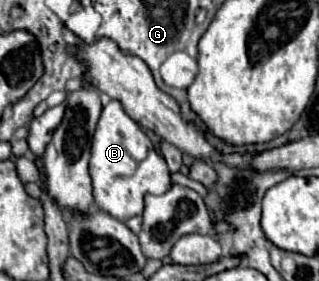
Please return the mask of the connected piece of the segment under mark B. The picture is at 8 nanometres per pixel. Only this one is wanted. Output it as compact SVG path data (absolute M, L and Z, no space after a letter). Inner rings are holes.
M114 99L102 107L102 115L92 137L90 177L96 205L118 221L142 215L142 199L146 193L162 195L172 187L170 171L164 157L156 153L142 127L122 109L120 101Z

